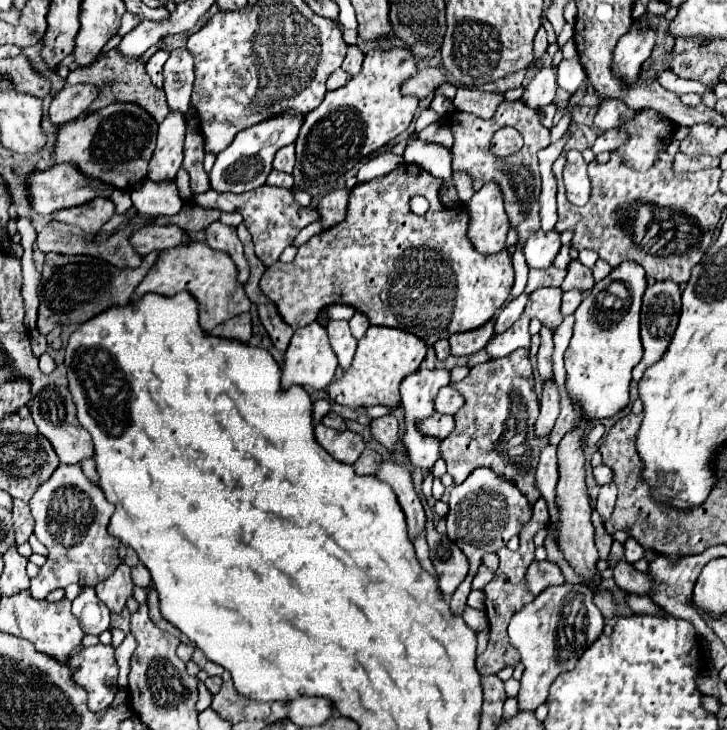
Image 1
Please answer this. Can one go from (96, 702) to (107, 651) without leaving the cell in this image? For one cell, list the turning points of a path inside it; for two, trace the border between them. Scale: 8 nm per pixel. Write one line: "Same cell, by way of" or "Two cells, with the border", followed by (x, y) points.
Same cell, by way of (99, 689)

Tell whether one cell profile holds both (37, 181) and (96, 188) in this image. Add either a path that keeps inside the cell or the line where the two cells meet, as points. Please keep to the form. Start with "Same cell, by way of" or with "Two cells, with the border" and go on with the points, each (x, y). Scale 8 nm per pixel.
Same cell, by way of (92, 184)

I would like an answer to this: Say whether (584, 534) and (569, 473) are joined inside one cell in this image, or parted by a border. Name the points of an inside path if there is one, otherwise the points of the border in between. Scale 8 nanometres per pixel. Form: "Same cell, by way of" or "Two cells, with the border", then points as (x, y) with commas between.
Same cell, by way of (571, 506)

